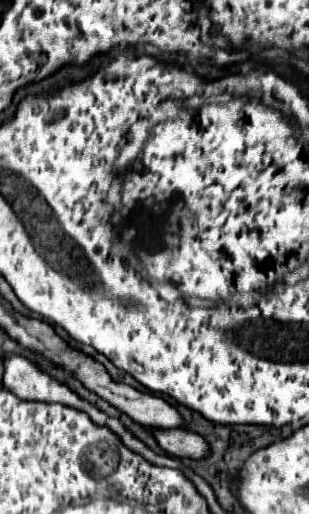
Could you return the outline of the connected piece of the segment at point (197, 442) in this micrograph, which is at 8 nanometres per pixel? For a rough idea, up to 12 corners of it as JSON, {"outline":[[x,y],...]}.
{"outline":[[148,427],[170,455],[202,459],[206,441],[190,429]]}

